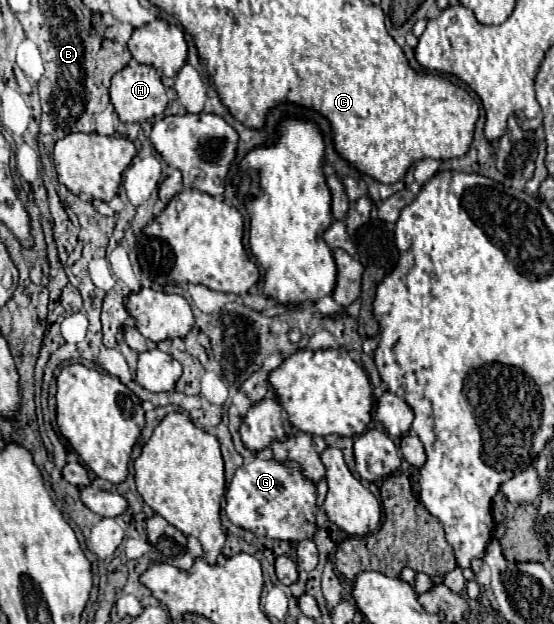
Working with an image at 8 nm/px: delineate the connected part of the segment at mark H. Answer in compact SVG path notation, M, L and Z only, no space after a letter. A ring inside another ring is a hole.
M134 59L122 71L118 71L112 77L110 101L112 101L120 121L134 121L134 123L142 123L146 119L162 115L166 105L168 105L166 89L162 85L162 79L160 79L158 71L154 67L150 67L150 65L142 65L138 61L134 61Z

